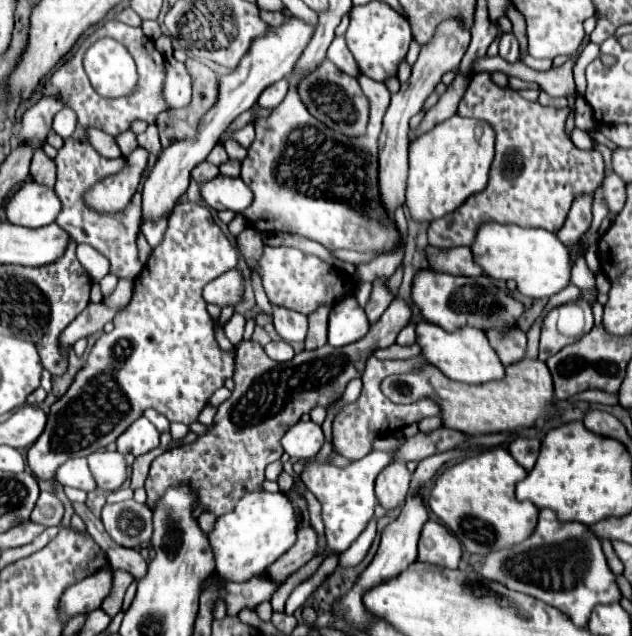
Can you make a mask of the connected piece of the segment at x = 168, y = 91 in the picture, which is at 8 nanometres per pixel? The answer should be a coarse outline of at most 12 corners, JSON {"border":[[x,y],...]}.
{"border":[[167,59],[165,99],[181,109],[191,103],[191,77],[183,63]]}

